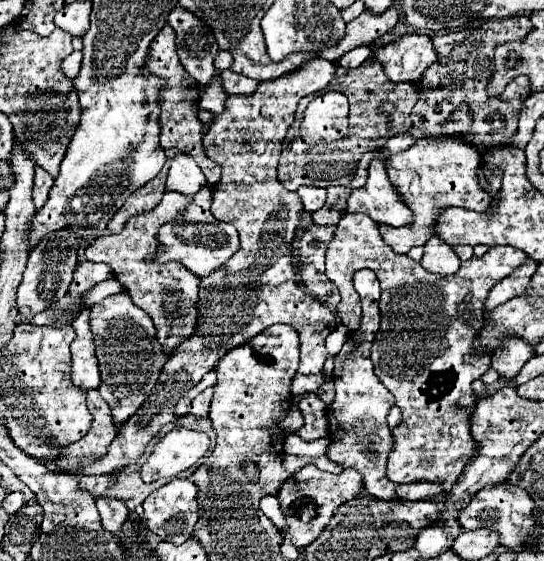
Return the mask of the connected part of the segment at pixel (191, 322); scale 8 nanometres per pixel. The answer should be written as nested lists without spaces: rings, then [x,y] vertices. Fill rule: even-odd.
[[[165,192],[157,208],[143,212],[141,216],[131,216],[129,224],[119,234],[107,234],[91,244],[85,250],[85,258],[91,262],[109,264],[115,272],[115,278],[129,292],[133,304],[143,308],[157,330],[157,340],[161,342],[161,350],[167,352],[167,358],[173,356],[177,344],[193,336],[193,328],[197,328],[197,292],[199,292],[199,276],[193,276],[183,264],[165,262],[157,264],[153,260],[157,252],[157,232],[161,224],[175,220],[185,212],[185,208],[193,202],[193,196],[185,196],[181,192]],[[185,280],[185,284],[181,284]]]

